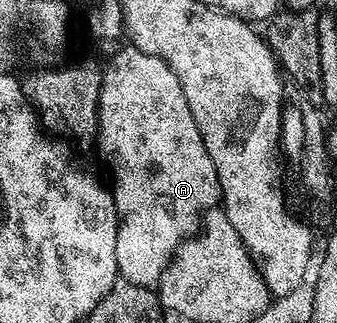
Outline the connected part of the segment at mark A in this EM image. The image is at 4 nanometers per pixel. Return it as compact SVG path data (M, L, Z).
M124 45L124 50L119 50L111 58L107 70L102 71L102 78L98 85L99 107L98 107L98 133L97 146L107 157L107 162L111 165L111 174L115 177L113 193L115 195L115 211L119 217L119 227L117 228L117 268L119 278L124 282L132 282L138 286L154 287L159 278L163 275L163 270L171 263L175 257L175 251L183 245L184 241L200 229L201 219L208 210L216 209L220 205L221 195L219 192L219 181L217 180L217 168L215 161L209 156L205 144L201 140L201 132L197 128L197 120L193 120L193 112L189 112L189 100L185 100L185 92L177 80L177 76L157 56L149 56L149 52L141 52L136 46Z

